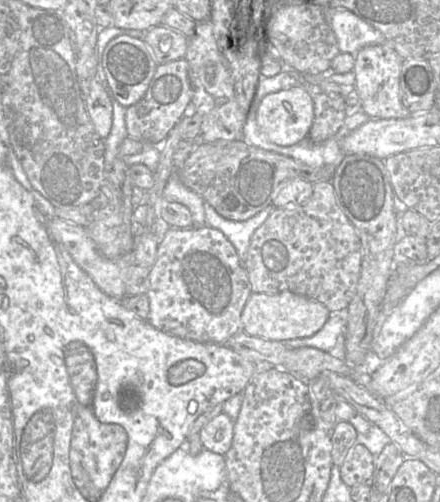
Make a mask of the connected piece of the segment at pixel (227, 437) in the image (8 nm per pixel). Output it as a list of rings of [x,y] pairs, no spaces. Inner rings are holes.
[[[221,412],[210,420],[199,432],[204,449],[225,455],[233,439],[234,422]]]

